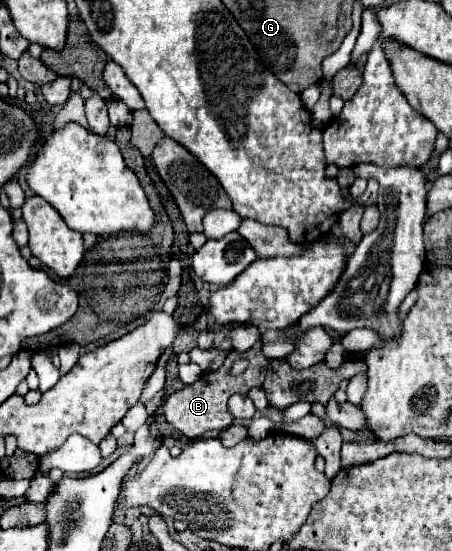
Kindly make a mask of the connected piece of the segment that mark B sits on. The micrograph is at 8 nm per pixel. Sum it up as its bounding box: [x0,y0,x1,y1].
[164,343,268,439]

